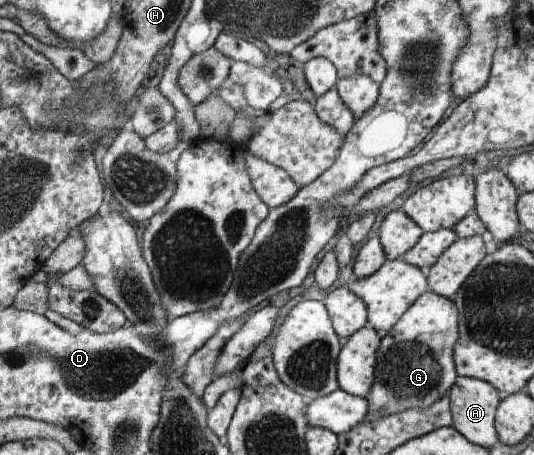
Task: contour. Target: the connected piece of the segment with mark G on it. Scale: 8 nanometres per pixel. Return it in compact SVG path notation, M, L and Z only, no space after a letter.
M430 290L414 302L390 333L383 334L374 385L366 398L371 416L393 415L414 408L428 410L450 394L459 378L455 363L459 317L452 298Z

